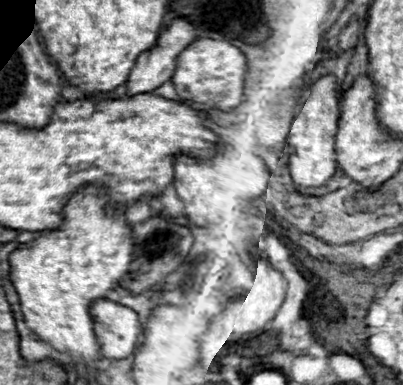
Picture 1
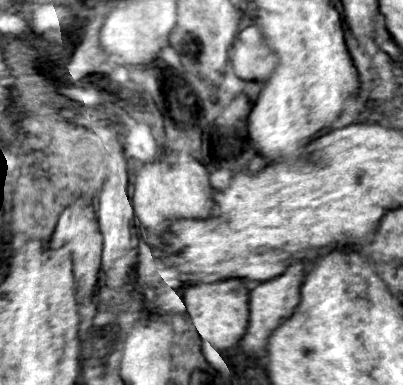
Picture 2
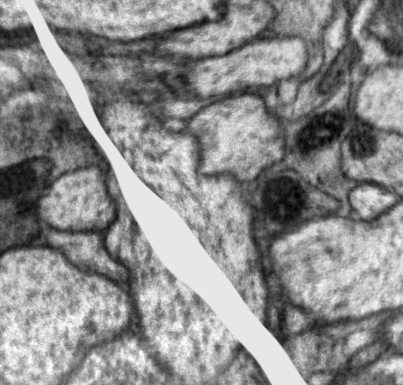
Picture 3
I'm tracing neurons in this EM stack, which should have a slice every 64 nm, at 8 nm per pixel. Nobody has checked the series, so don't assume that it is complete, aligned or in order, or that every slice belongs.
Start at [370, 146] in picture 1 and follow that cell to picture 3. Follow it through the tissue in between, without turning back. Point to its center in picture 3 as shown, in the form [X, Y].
[251, 17]

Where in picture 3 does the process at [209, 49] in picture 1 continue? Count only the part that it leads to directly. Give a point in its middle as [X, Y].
[76, 201]

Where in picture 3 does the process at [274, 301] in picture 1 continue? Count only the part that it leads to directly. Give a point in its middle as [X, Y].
[397, 99]

